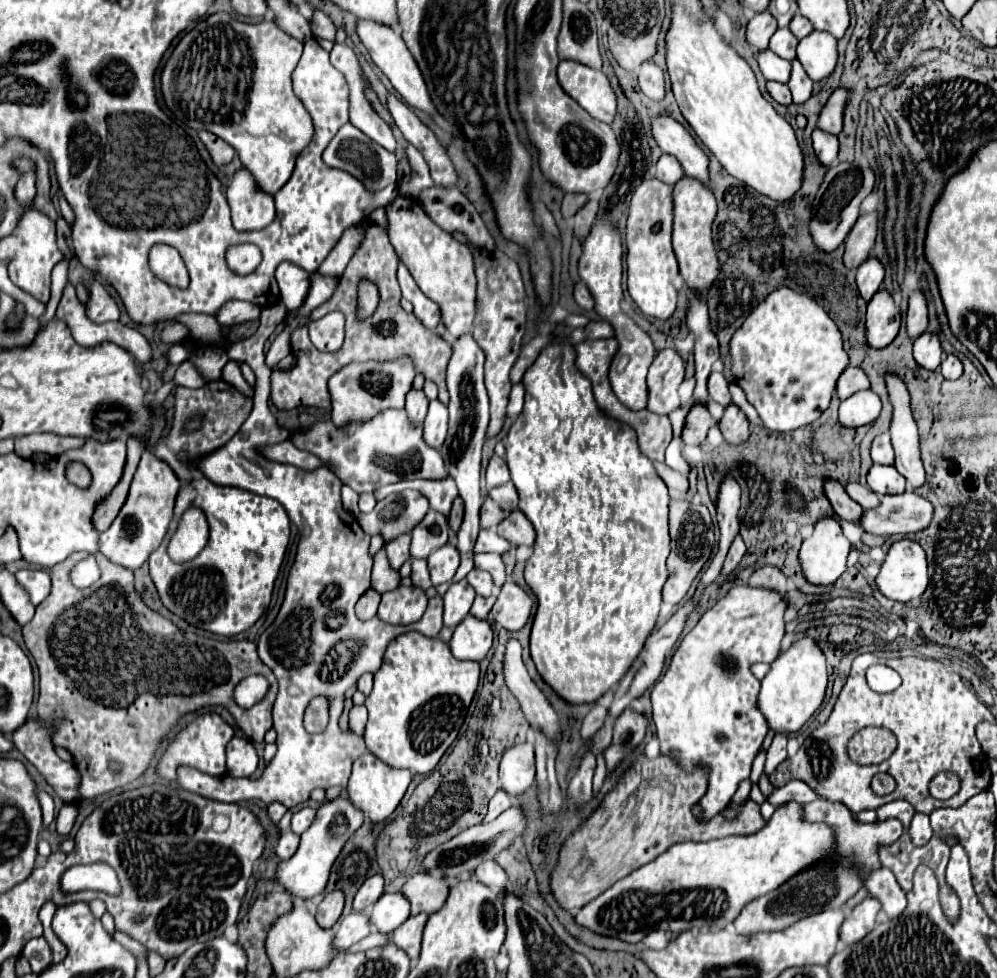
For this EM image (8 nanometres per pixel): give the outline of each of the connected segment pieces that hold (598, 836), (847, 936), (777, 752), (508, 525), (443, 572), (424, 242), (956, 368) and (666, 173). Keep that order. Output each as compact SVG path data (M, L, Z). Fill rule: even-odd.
M640 756L616 790L612 790L600 808L574 832L570 840L566 840L560 852L558 868L552 872L550 880L558 904L570 912L580 910L632 870L656 860L678 842L708 842L732 834L752 834L766 824L760 816L760 806L752 800L744 804L744 810L740 810L740 818L736 818L736 822L724 822L724 818L718 814L712 818L712 822L700 824L694 818L698 816L694 804L704 796L704 786L708 786L706 780L708 778L704 778L700 770L696 774L680 774L680 770L672 766L670 758L658 756L648 760L646 756ZM644 768L650 770L644 772ZM642 772L650 774L644 776L644 784ZM582 858L588 858L590 864Z
M864 898L852 914L848 914L840 926L840 942L844 946L860 942L876 924L876 916L880 914L880 904L874 898Z
M774 738L768 752L766 752L764 774L770 776L774 772L774 766L778 766L784 760L786 760L786 738Z
M522 510L510 512L510 516L498 524L498 534L516 546L522 546L522 544L534 546L534 540L536 540L534 526Z
M452 544L442 546L440 550L434 550L428 556L428 570L430 570L432 584L438 586L442 582L450 582L452 576L456 574L458 564L460 564L460 554Z
M396 196L396 200L386 206L386 218L388 236L396 254L408 262L408 270L416 278L420 290L440 306L444 314L442 320L452 338L464 336L471 330L476 312L477 282L470 250L464 244L454 242L448 232L440 230L414 198Z
M948 354L940 364L940 372L946 380L958 380L962 374L962 362L954 354Z
M662 154L660 158L658 158L658 162L656 162L656 178L658 180L662 180L662 182L666 182L666 184L676 184L680 178L684 176L684 172L682 172L682 166L680 166L680 162L676 162L676 158L672 158L672 156L668 156L668 154Z

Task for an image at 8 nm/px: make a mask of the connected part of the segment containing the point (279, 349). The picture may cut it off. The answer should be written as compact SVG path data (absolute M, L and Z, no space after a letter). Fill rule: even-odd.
M288 322L288 326L284 328L284 332L272 342L268 354L266 354L266 366L274 368L276 362L280 362L286 354L290 354L290 332L294 330L294 322Z

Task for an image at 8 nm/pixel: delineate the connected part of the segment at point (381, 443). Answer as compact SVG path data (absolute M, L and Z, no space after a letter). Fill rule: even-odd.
M386 410L364 424L352 424L348 428L336 428L330 420L316 422L308 432L294 436L298 448L316 454L316 458L336 474L342 484L350 486L358 494L374 492L380 486L402 480L444 480L448 472L438 450L424 446L422 428L408 424L404 410Z

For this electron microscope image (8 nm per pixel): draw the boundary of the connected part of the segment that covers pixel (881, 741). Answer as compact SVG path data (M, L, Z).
M862 728L848 742L848 754L856 764L884 762L896 750L896 736L886 728Z

